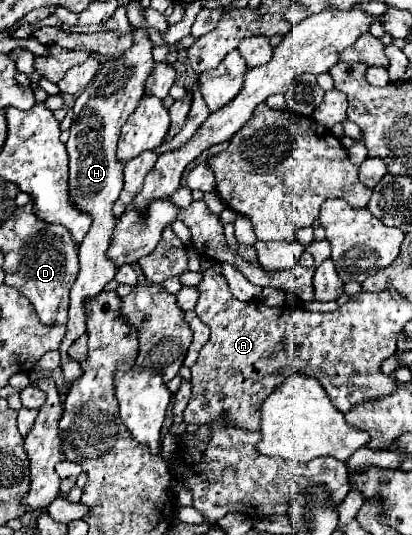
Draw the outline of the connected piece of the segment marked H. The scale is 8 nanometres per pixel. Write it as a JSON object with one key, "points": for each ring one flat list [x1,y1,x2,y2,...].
{"points":[[132,28,132,46,126,54,110,58,102,62,100,70,86,86,86,90,74,102,74,118,70,126,70,140,66,142,68,156,70,156,70,176,68,176,68,192,70,204,78,206,78,210,90,214,92,226,86,238,80,244,80,274,70,288,70,314,66,324,66,336,58,348,60,352,60,370,66,378,66,388,82,376,80,362,68,356,70,346,76,342,78,336,86,332,86,302,96,298,102,288,114,278,116,268,114,262,106,258,106,250,110,246,110,236,116,226,116,218,112,216,112,206,122,192,124,176,122,176,122,162,116,156,116,144,120,138,120,128,124,126,126,118,136,110,140,96,144,94,144,82,152,70,152,42,148,38,146,28]]}

